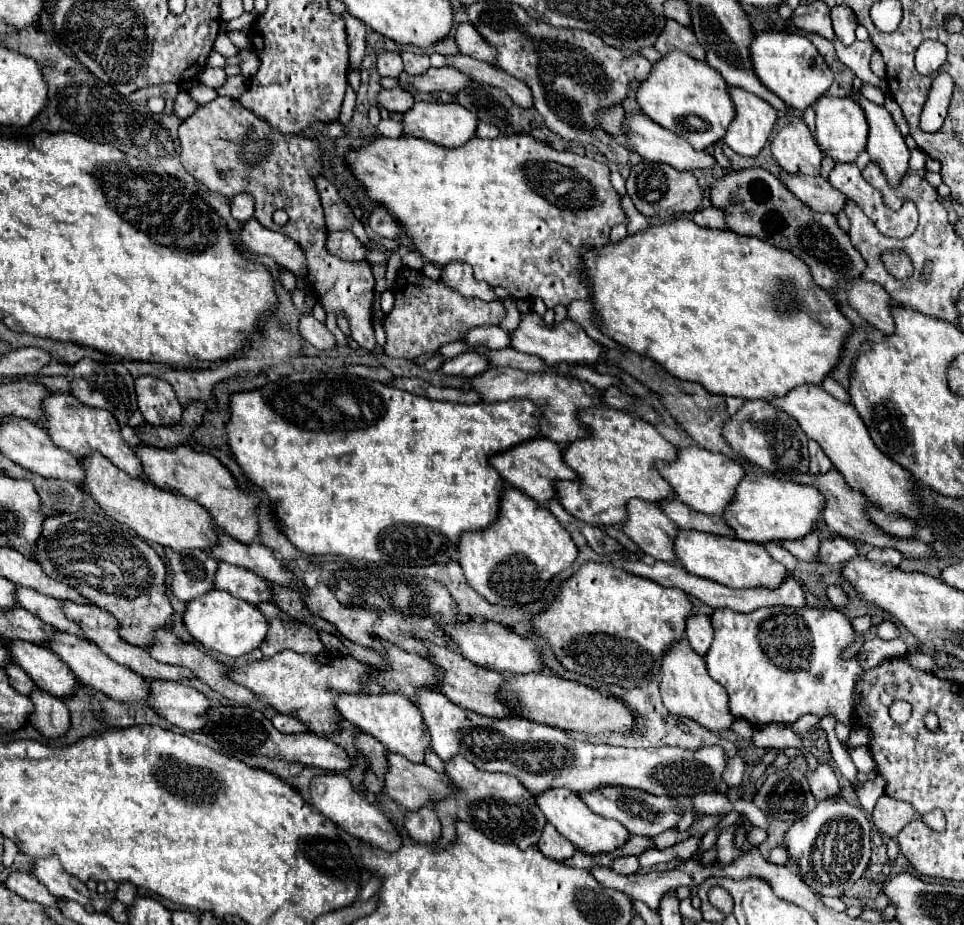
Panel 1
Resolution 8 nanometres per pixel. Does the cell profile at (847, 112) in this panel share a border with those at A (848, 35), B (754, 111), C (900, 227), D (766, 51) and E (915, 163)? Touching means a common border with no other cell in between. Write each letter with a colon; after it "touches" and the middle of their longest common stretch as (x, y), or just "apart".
A: apart
B: apart
C: touches (845, 162)
D: touches (817, 99)
E: apart

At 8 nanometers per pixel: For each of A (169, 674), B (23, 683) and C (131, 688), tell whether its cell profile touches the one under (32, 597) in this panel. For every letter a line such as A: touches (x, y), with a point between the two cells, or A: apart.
A: touches (71, 620)
B: apart
C: touches (70, 632)

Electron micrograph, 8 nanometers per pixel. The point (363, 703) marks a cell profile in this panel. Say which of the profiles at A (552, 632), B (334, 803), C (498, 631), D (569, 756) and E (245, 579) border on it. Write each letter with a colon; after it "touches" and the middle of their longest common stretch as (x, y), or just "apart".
A: apart
B: apart
C: apart
D: touches (423, 723)
E: apart

